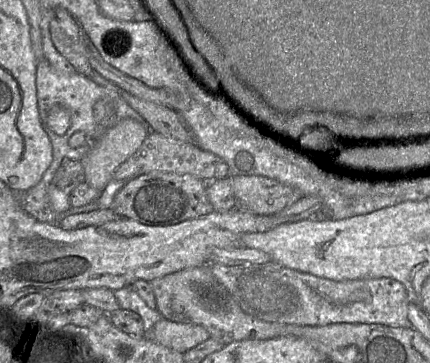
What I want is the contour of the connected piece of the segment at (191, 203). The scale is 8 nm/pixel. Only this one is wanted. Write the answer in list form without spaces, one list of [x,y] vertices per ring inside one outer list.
[[[152,171],[126,181],[111,208],[119,215],[147,225],[166,226],[198,218],[214,211],[207,197],[206,181],[192,175]]]

